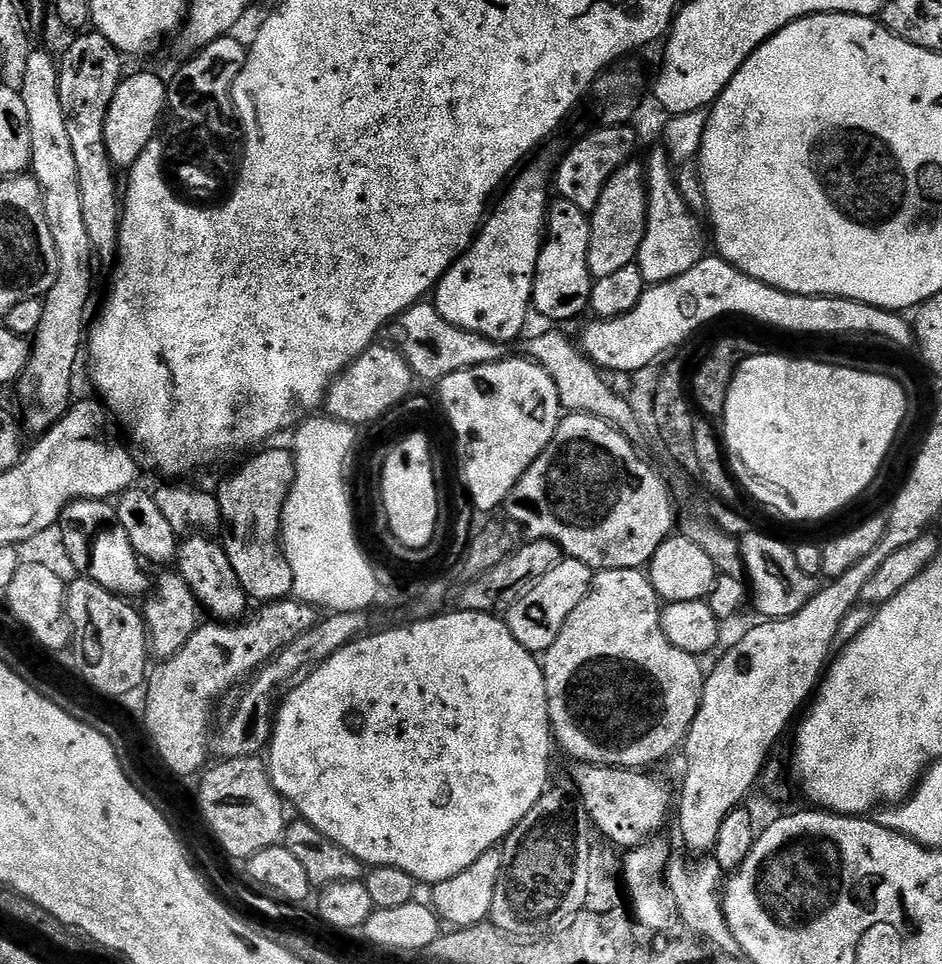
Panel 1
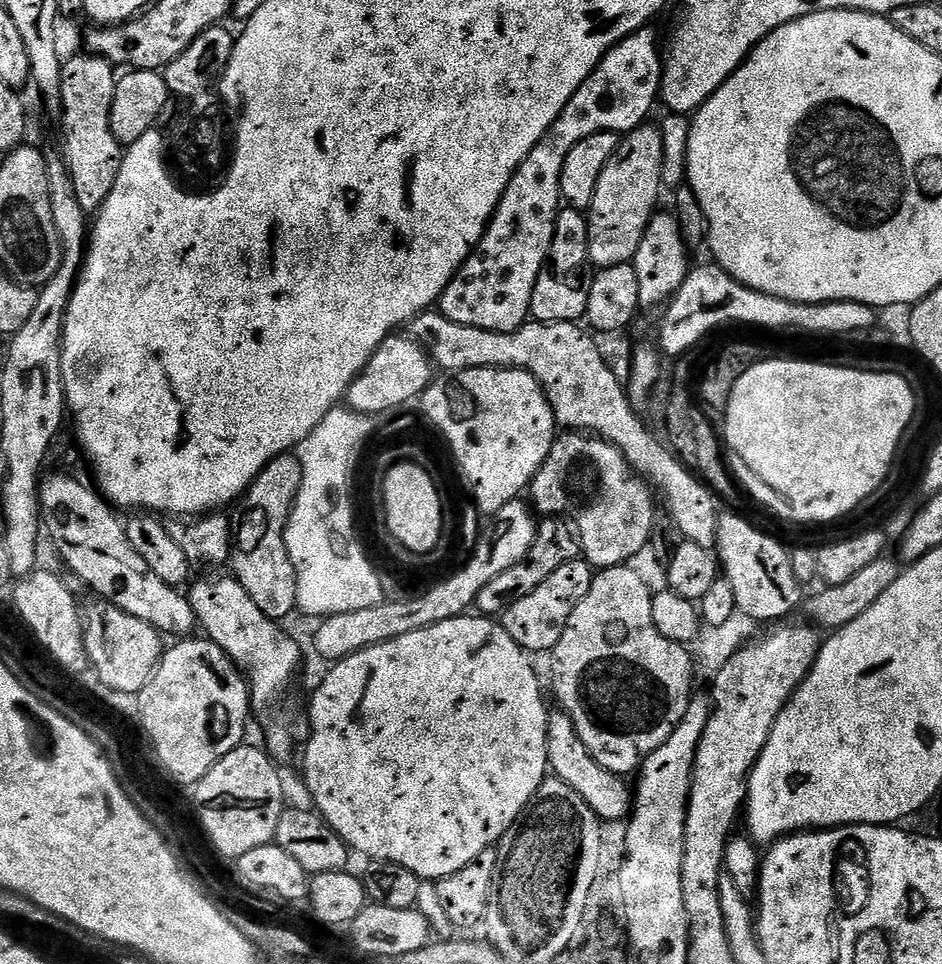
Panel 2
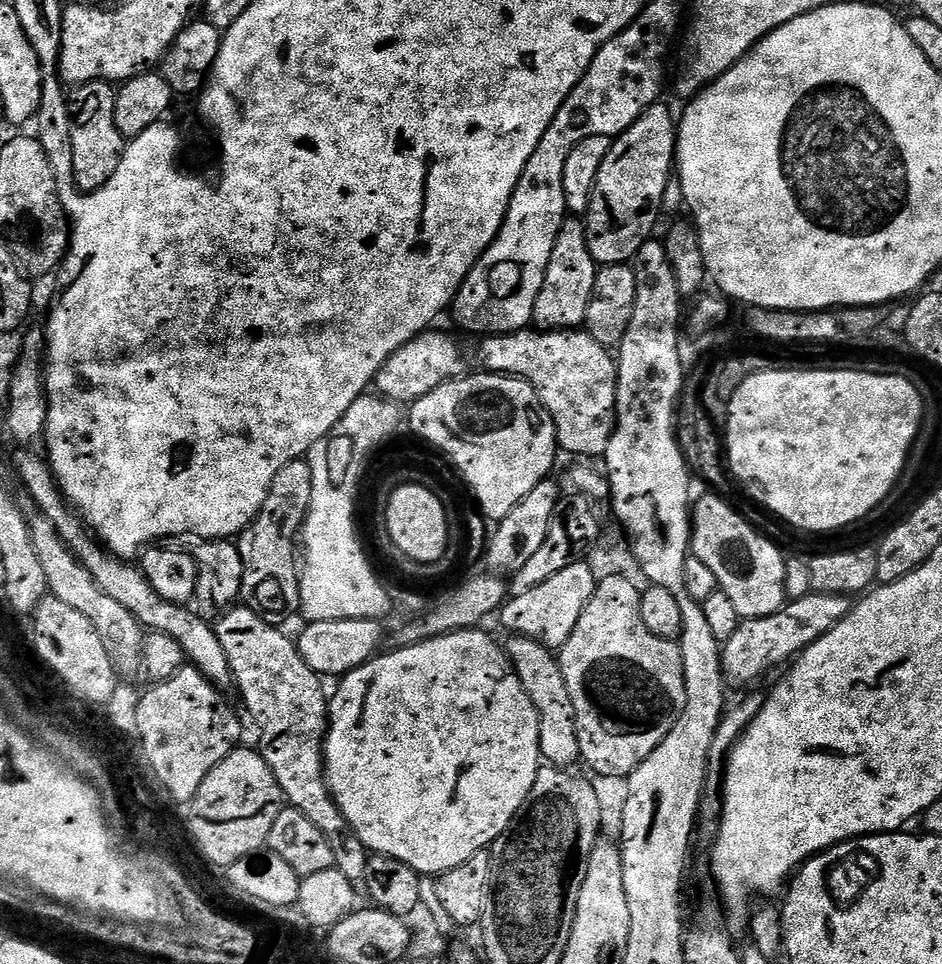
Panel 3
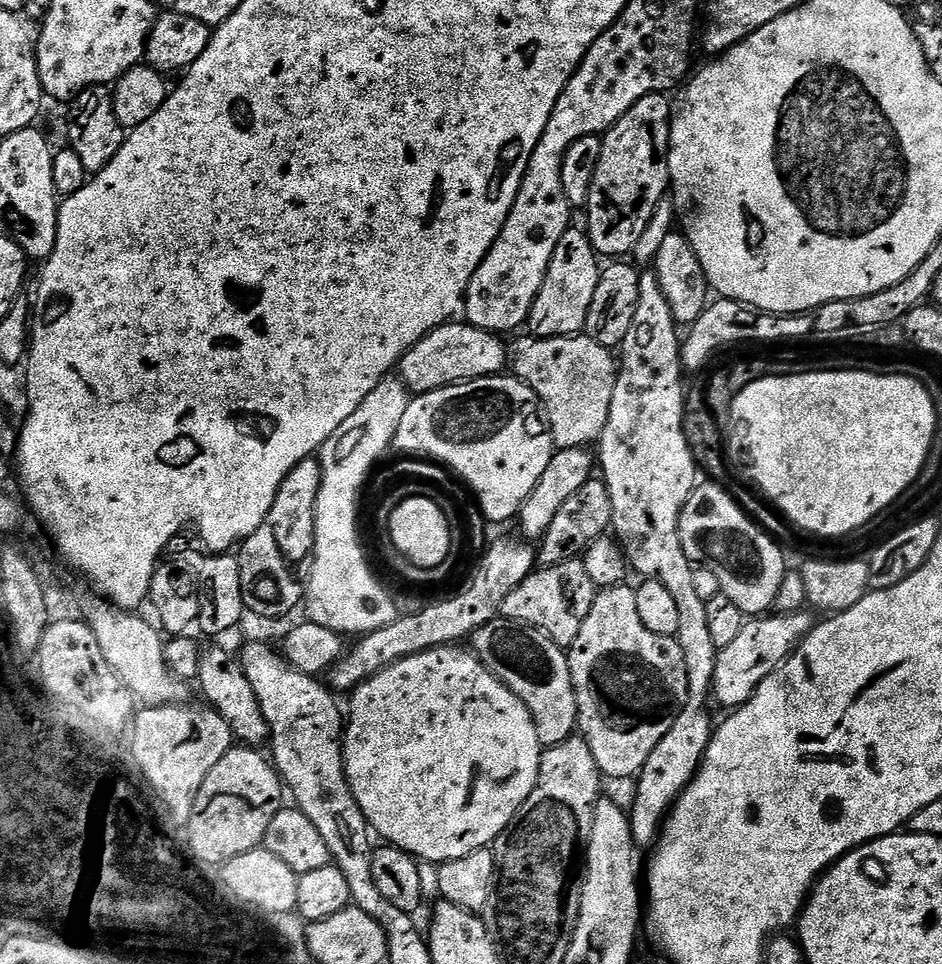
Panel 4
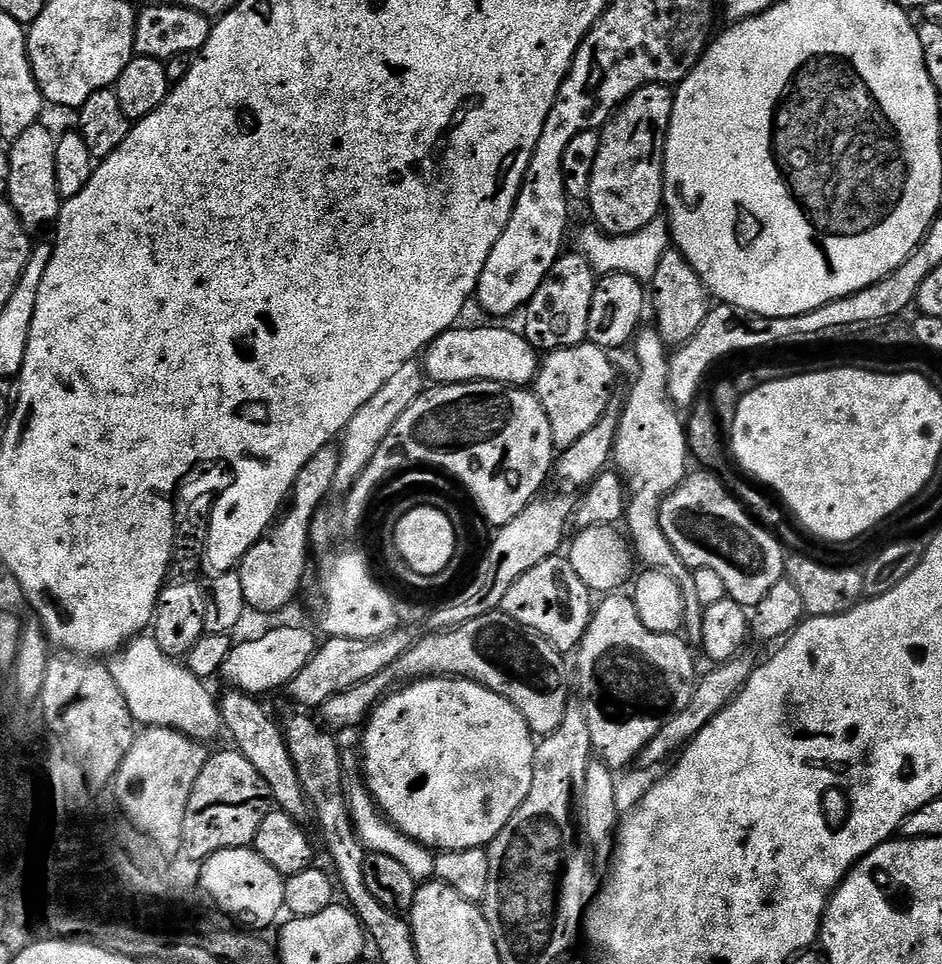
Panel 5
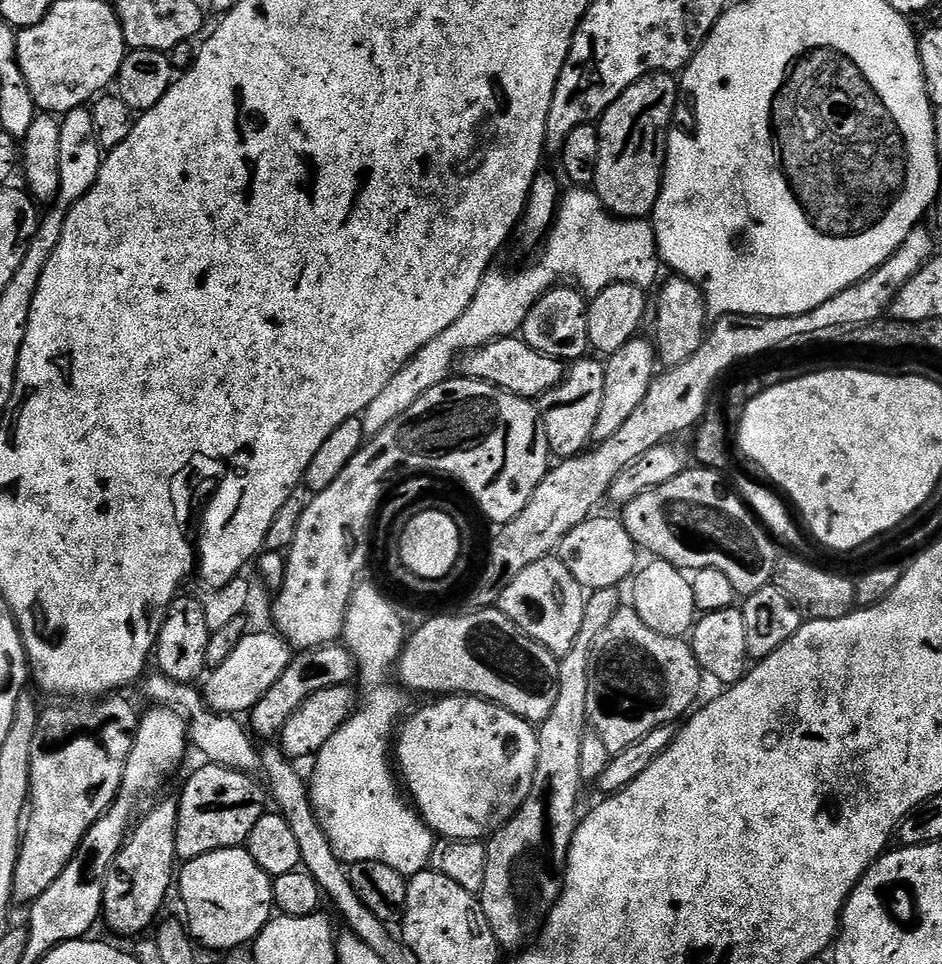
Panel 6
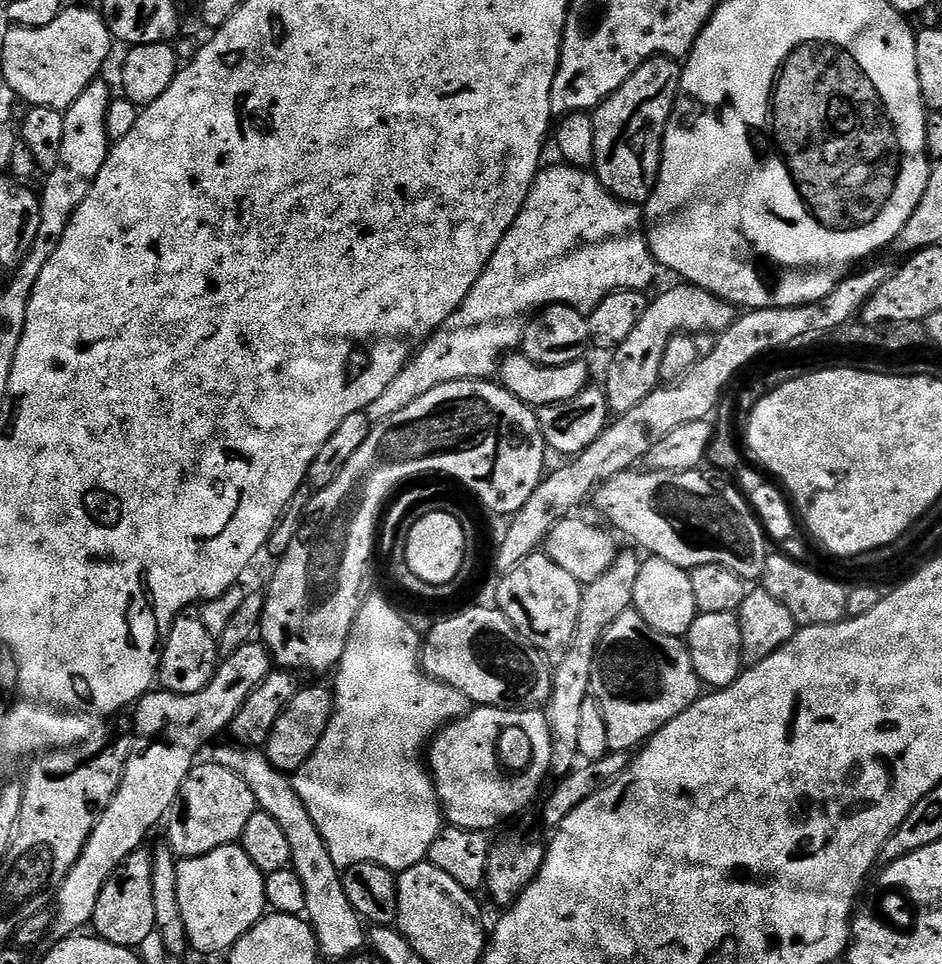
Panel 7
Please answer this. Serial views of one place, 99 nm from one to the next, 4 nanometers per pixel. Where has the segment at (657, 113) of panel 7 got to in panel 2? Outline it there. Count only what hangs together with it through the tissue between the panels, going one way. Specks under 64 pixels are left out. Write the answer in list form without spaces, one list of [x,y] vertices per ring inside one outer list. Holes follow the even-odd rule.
[[[645,122],[621,139],[615,154],[606,162],[602,178],[598,178],[598,190],[594,190],[588,217],[588,259],[597,269],[630,264],[638,254],[638,242],[646,234],[646,226],[658,211],[656,203],[662,193],[662,134],[655,123]]]

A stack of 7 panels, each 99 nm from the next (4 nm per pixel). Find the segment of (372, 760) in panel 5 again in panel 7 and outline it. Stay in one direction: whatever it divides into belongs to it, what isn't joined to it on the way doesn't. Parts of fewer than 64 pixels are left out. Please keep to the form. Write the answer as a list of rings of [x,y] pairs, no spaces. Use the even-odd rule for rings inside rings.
[[[483,706],[473,707],[465,716],[460,717],[459,720],[455,720],[452,724],[447,724],[445,728],[436,735],[435,740],[432,741],[430,745],[430,771],[432,773],[432,781],[436,783],[436,793],[438,794],[438,798],[440,799],[440,806],[444,810],[444,815],[446,817],[447,823],[451,825],[453,828],[465,828],[466,830],[478,830],[479,832],[487,832],[491,833],[493,831],[492,828],[496,828],[499,826],[503,820],[508,820],[511,816],[516,816],[520,811],[523,810],[524,807],[527,806],[528,803],[531,802],[532,799],[535,798],[536,795],[540,792],[540,787],[544,784],[544,779],[547,778],[548,772],[550,776],[550,769],[552,768],[552,727],[548,724],[547,715],[543,711],[540,710],[517,710],[515,708],[486,708]]]

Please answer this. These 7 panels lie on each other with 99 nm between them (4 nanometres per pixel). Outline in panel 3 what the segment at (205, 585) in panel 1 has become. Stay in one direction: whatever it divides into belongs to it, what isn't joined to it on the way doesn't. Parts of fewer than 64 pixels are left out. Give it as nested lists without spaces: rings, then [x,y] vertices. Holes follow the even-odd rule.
[[[233,606],[215,621],[214,627],[218,634],[218,642],[222,642],[222,650],[226,650],[226,658],[230,658],[230,670],[235,691],[240,691],[248,712],[254,723],[260,727],[260,745],[258,751],[263,756],[266,766],[274,770],[274,778],[278,778],[278,786],[282,786],[287,803],[297,808],[322,834],[334,850],[334,858],[338,870],[350,878],[357,886],[364,884],[368,869],[369,850],[360,841],[358,834],[346,822],[342,810],[336,805],[332,791],[328,789],[328,779],[324,777],[324,735],[328,732],[329,693],[324,693],[325,681],[302,658],[297,641],[292,640],[275,624],[267,624],[258,614],[243,606]]]

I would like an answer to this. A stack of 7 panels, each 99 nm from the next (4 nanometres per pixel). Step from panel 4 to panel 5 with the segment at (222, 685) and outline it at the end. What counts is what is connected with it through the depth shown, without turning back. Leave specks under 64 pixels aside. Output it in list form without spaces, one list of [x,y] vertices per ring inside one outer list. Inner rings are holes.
[[[228,690],[223,697],[219,697],[220,717],[224,723],[223,731],[228,732],[228,736],[233,740],[235,751],[241,752],[262,774],[262,779],[266,781],[266,786],[270,786],[272,803],[277,809],[290,818],[304,822],[310,816],[310,805],[308,799],[304,797],[304,787],[298,778],[298,772],[290,758],[288,744],[284,741],[284,733],[281,725],[276,725],[276,720],[260,705],[261,701],[255,696],[249,696],[248,693],[239,690]]]

